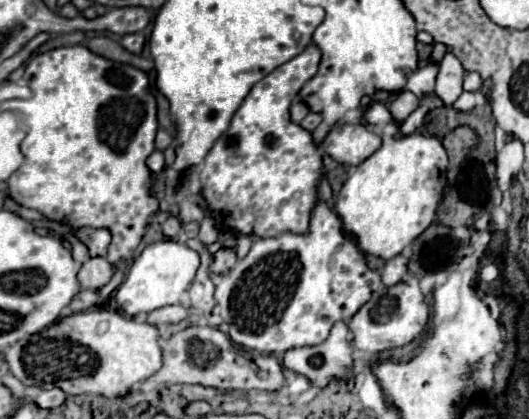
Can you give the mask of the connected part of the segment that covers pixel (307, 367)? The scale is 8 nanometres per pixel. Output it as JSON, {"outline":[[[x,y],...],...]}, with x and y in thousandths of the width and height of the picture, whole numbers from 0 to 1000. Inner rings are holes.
{"outline":[[[631,771],[624,804],[590,828],[556,828],[537,838],[533,871],[548,885],[578,895],[590,919],[612,924],[620,909],[639,900],[665,895],[665,852],[662,852],[662,814],[654,809],[658,780],[654,771]]]}

